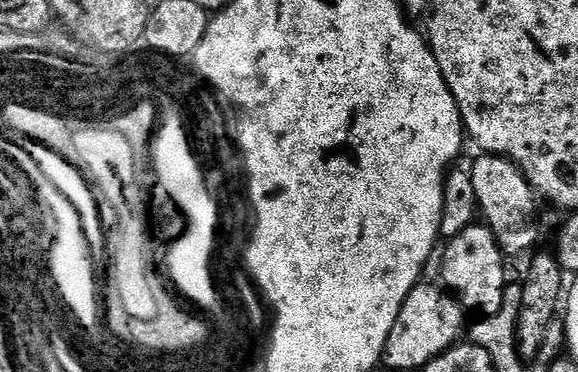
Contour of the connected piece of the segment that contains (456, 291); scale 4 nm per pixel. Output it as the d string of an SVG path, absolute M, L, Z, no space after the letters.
M476 222L446 241L445 247L447 249L443 252L442 283L446 291L454 296L468 313L479 312L475 314L480 317L497 314L497 310L501 310L503 291L507 289L509 277L507 268L503 265L503 249L499 247L495 231L486 223Z

